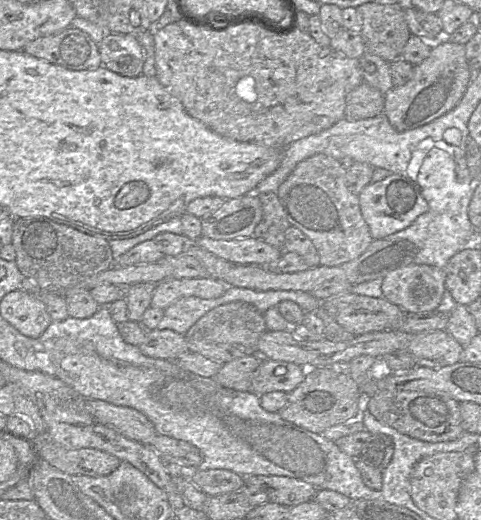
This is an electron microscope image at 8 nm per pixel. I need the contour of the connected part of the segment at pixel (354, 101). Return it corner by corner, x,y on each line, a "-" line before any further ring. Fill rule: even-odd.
363,81
347,94
344,117
349,121
375,117
383,113
384,103
385,94

